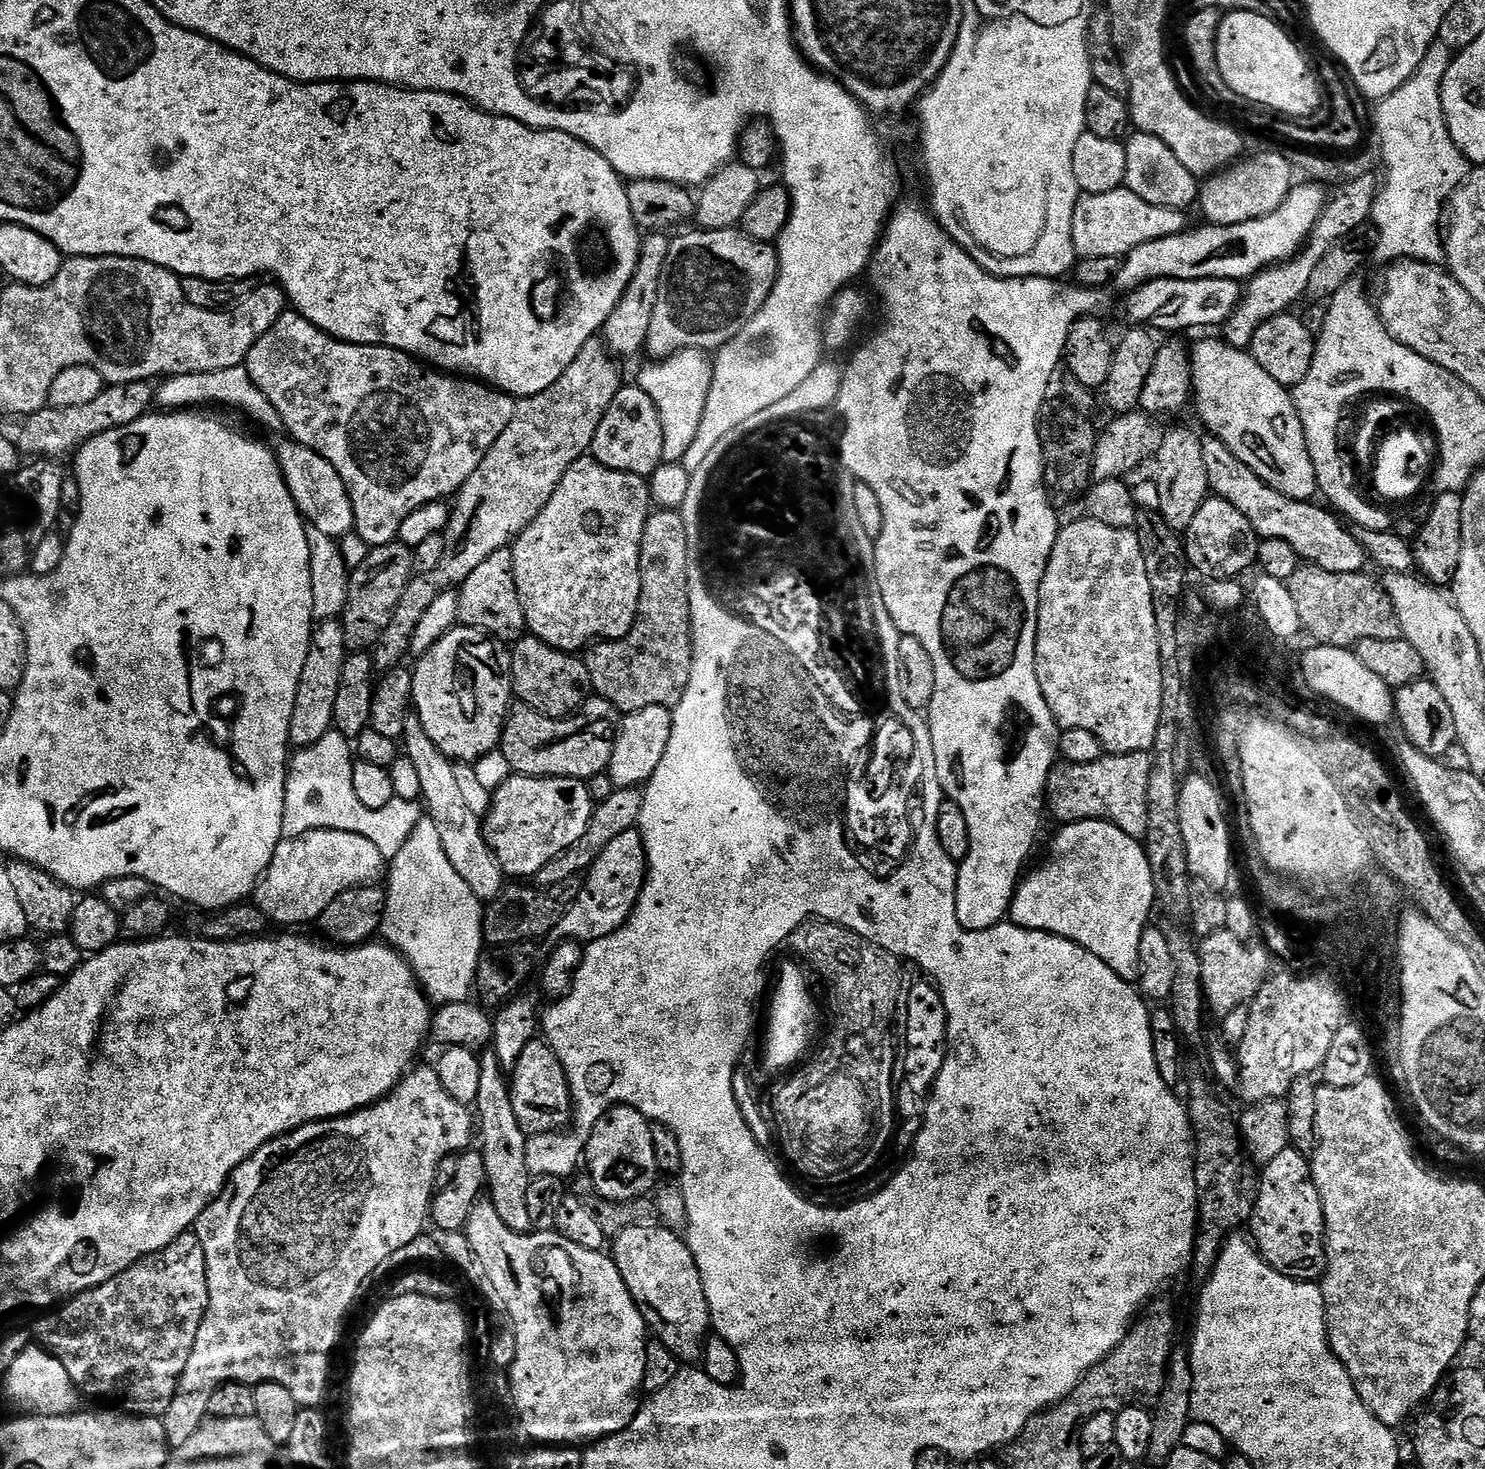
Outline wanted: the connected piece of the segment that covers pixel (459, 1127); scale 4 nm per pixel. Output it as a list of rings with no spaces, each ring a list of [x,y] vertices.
[[[413,1067],[398,1082],[398,1086],[388,1096],[382,1097],[377,1104],[369,1108],[359,1108],[348,1116],[335,1116],[329,1120],[315,1120],[295,1128],[284,1136],[266,1142],[246,1162],[242,1162],[232,1172],[223,1192],[212,1201],[196,1220],[194,1231],[198,1242],[202,1242],[202,1250],[206,1254],[206,1282],[208,1283],[208,1309],[202,1318],[202,1326],[198,1326],[198,1339],[194,1341],[194,1350],[190,1354],[190,1362],[186,1362],[186,1370],[182,1370],[182,1378],[178,1382],[178,1390],[174,1394],[174,1402],[164,1411],[163,1422],[168,1443],[173,1449],[181,1448],[194,1434],[198,1434],[201,1424],[208,1416],[210,1398],[220,1384],[226,1382],[242,1382],[243,1384],[265,1384],[278,1382],[294,1394],[296,1403],[301,1408],[320,1408],[328,1396],[328,1371],[332,1368],[332,1351],[340,1340],[340,1323],[348,1316],[360,1287],[371,1276],[378,1273],[378,1266],[390,1254],[397,1253],[402,1246],[409,1245],[425,1231],[424,1223],[430,1220],[430,1209],[434,1195],[433,1180],[442,1158],[452,1153],[459,1154],[469,1147],[474,1134],[474,1116],[469,1105],[458,1102],[442,1086],[442,1078],[435,1067]]]

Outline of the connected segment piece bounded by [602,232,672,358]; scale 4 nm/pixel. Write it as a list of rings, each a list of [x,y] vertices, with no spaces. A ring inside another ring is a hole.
[[[649,232],[641,239],[640,257],[634,278],[630,286],[626,286],[624,296],[614,306],[614,314],[606,318],[602,329],[602,339],[608,346],[613,357],[636,356],[641,351],[645,351],[648,343],[648,335],[652,329],[652,319],[654,318],[654,306],[660,297],[660,283],[664,267],[668,264],[668,255],[672,240],[663,232]]]

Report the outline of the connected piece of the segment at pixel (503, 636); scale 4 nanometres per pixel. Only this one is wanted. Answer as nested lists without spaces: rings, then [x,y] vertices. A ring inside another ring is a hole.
[[[511,547],[494,550],[474,574],[459,585],[458,621],[465,628],[481,628],[489,636],[501,642],[515,642],[525,635],[526,625],[522,602],[518,598],[518,586],[514,582],[514,558]]]

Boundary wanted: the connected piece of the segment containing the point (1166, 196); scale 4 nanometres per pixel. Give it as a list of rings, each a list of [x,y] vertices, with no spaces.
[[[1136,130],[1127,137],[1124,149],[1126,150],[1126,178],[1123,187],[1138,194],[1142,202],[1181,210],[1188,210],[1191,204],[1193,207],[1197,203],[1201,190],[1198,178],[1190,174],[1190,170],[1186,170],[1186,166],[1178,162],[1178,158],[1174,158],[1174,150],[1170,150],[1170,146],[1162,142],[1162,138],[1154,138],[1150,134]]]

